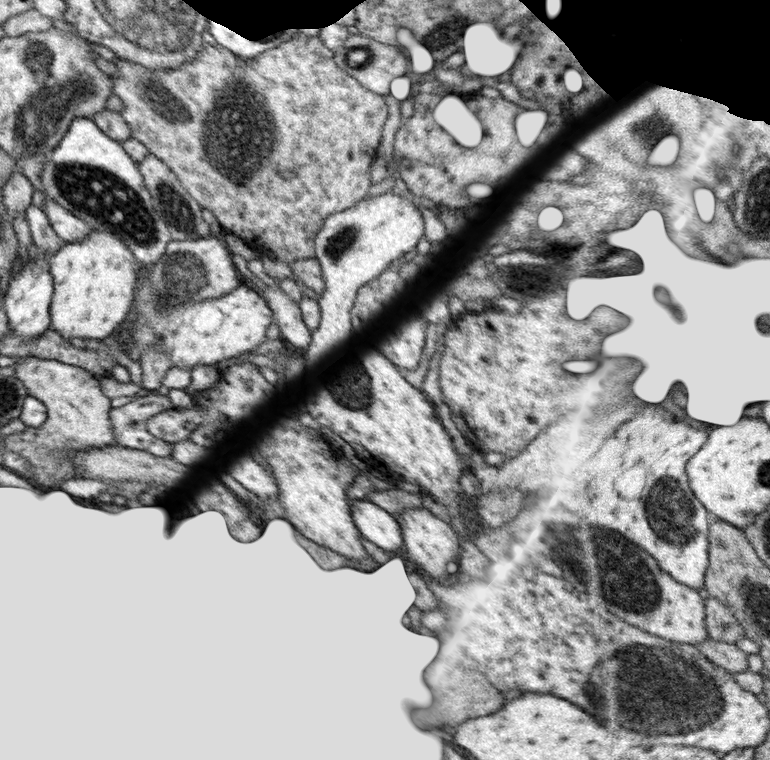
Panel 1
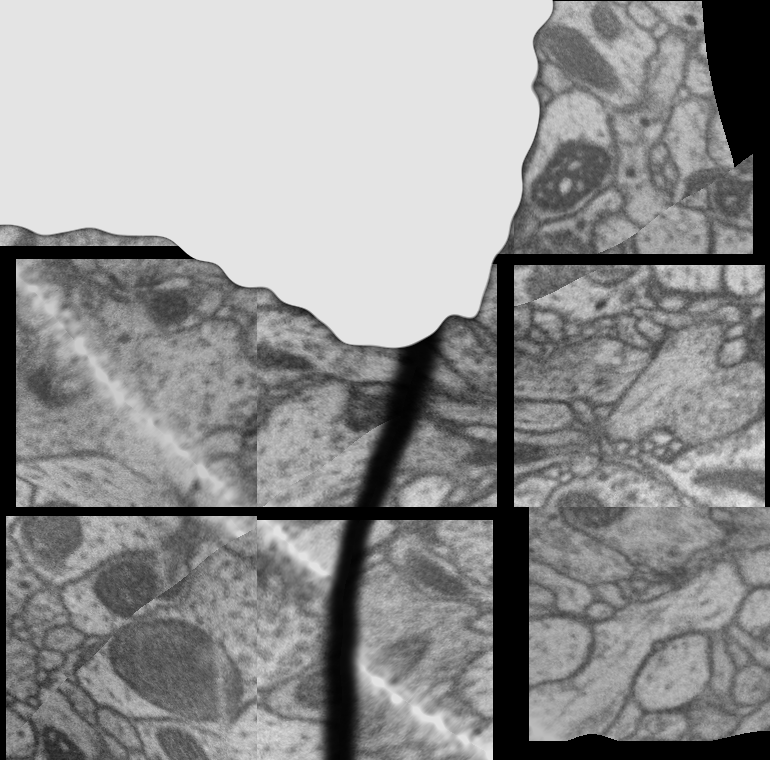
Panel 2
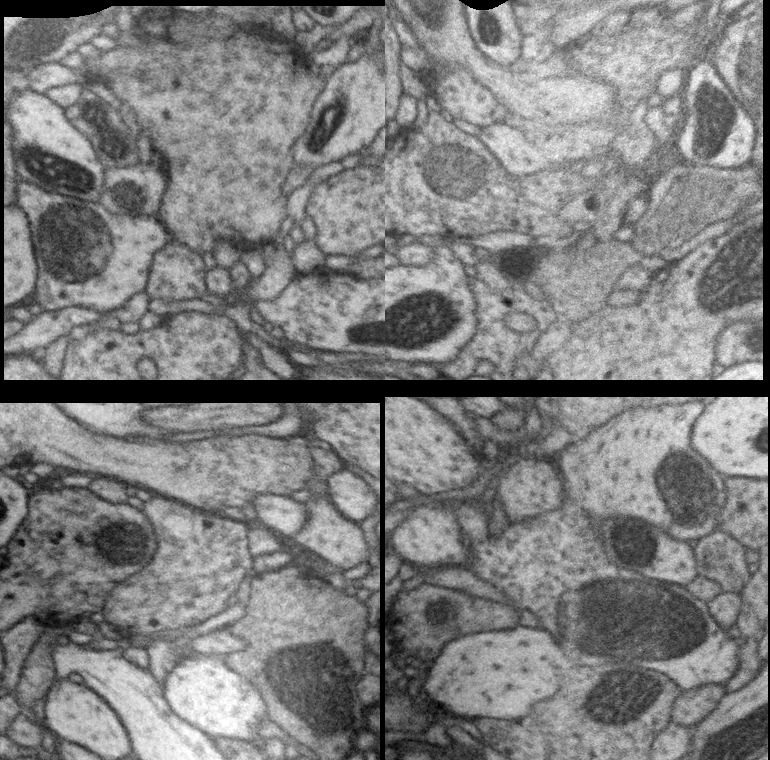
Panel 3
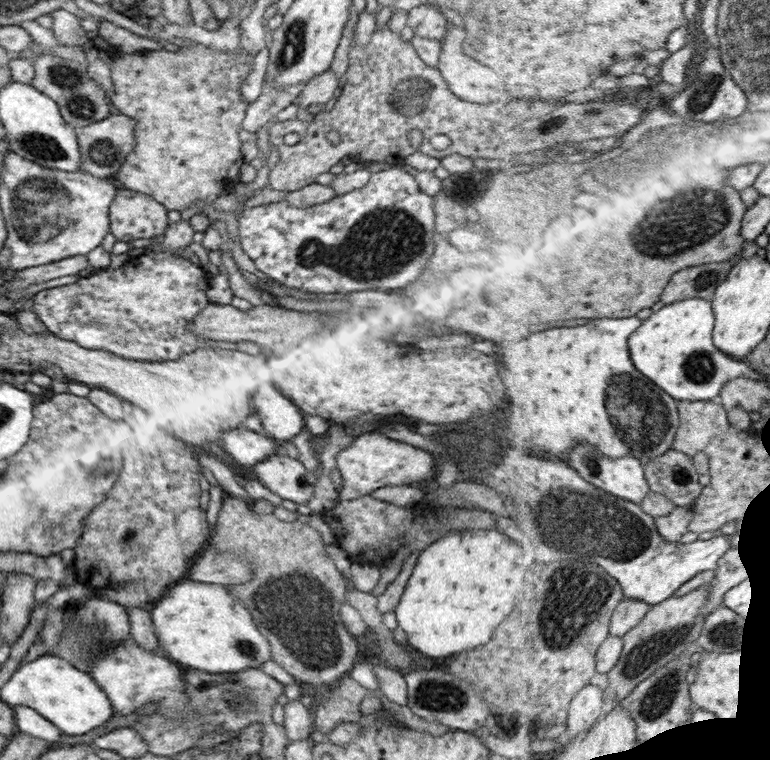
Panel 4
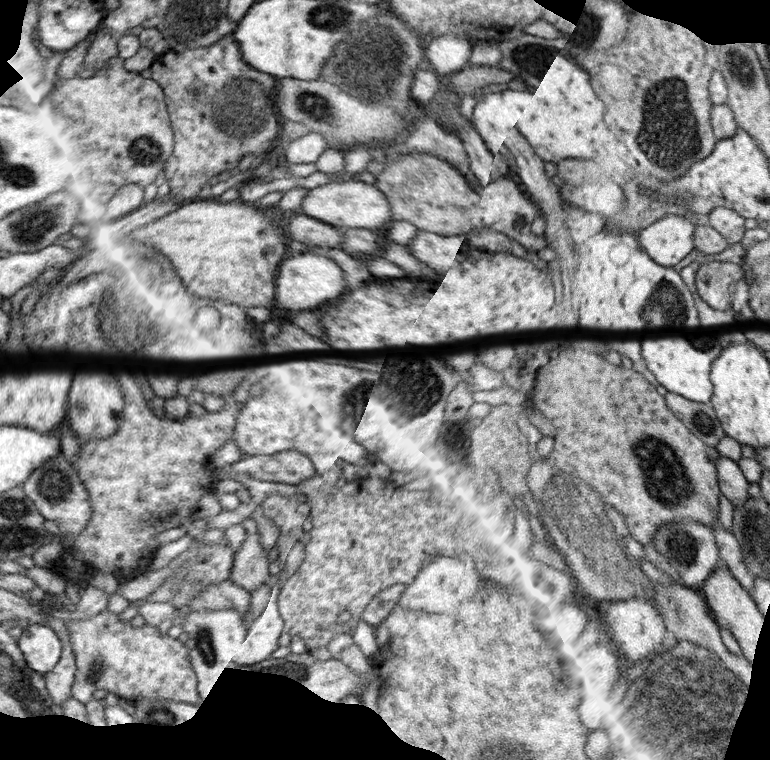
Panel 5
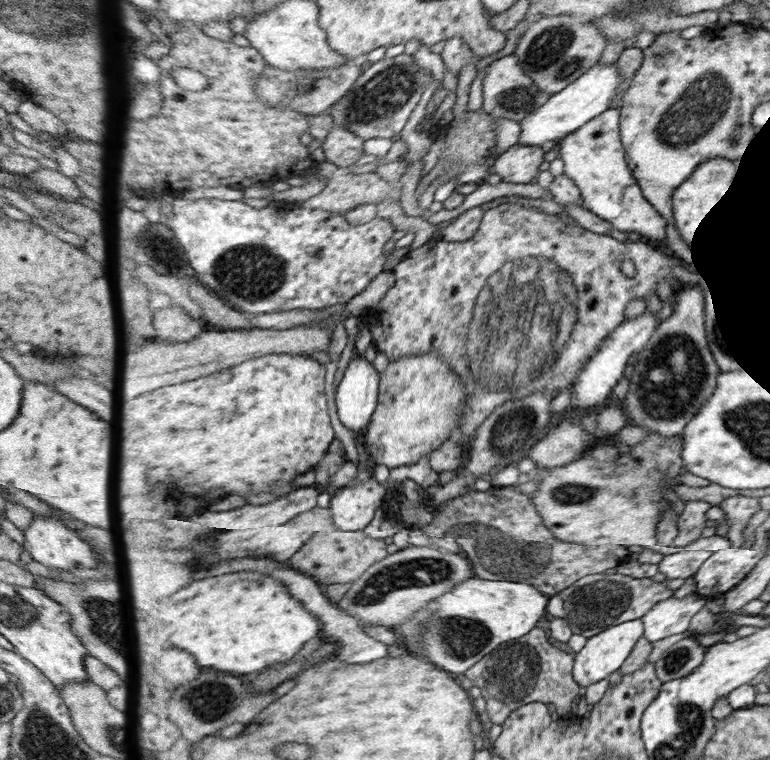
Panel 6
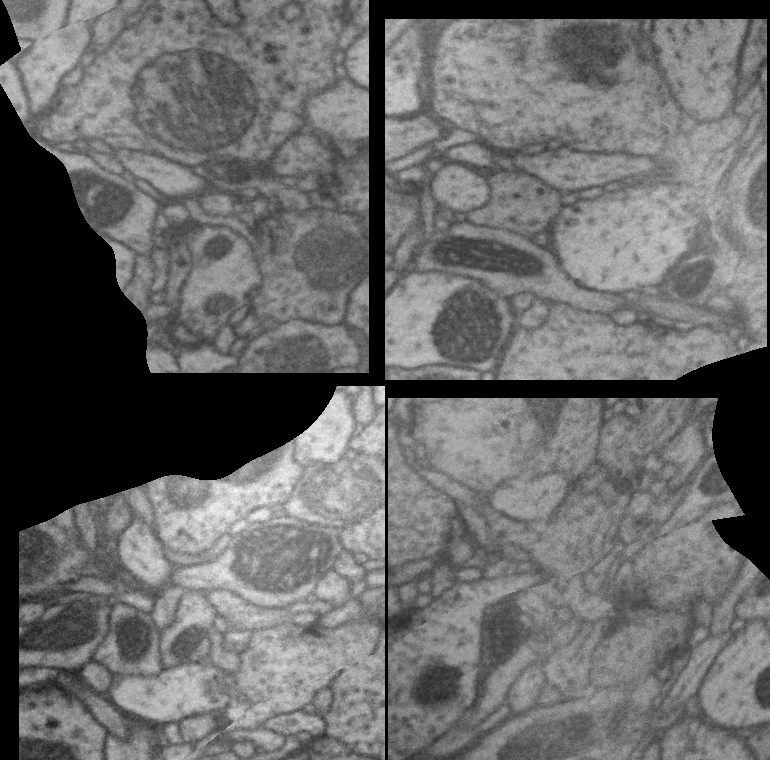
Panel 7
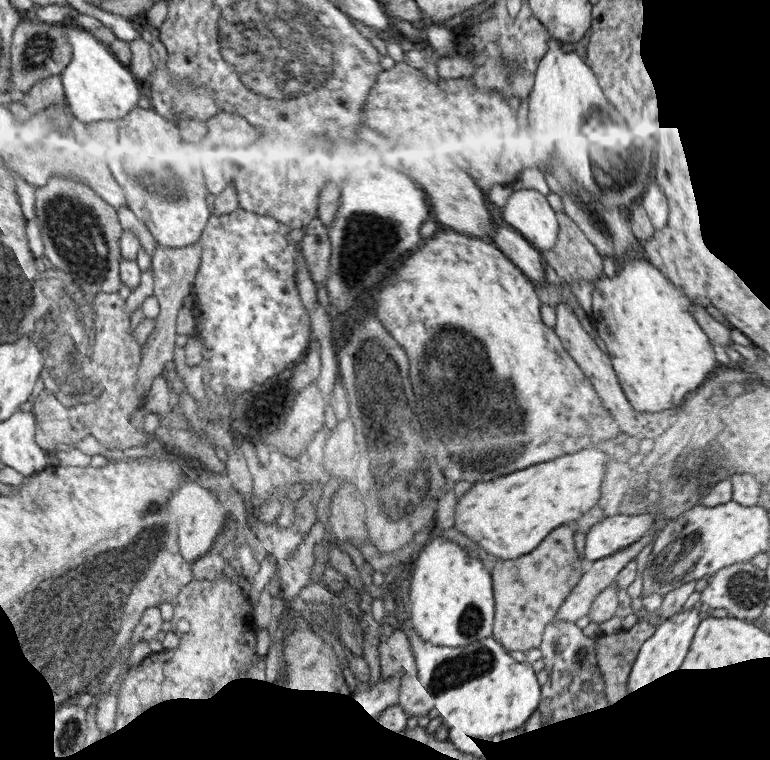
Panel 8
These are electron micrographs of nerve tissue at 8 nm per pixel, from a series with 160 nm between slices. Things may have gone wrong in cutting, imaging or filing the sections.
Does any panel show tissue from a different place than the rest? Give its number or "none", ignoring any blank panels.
none

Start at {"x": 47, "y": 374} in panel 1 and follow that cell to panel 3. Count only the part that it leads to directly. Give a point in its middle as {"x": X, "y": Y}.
{"x": 13, "y": 427}

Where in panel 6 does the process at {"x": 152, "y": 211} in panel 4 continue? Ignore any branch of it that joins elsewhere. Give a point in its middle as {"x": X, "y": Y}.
{"x": 520, "y": 164}

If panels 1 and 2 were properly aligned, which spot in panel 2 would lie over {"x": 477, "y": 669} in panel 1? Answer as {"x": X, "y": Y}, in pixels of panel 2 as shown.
{"x": 311, "y": 678}

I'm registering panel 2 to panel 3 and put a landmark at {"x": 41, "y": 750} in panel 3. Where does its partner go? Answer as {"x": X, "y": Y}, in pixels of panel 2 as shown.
{"x": 720, "y": 710}

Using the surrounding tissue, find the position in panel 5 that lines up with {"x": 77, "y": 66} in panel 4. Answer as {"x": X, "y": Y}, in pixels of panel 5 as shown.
{"x": 0, "y": 551}

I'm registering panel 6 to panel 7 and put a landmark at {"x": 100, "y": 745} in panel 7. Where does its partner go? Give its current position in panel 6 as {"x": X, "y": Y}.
{"x": 629, "y": 135}

